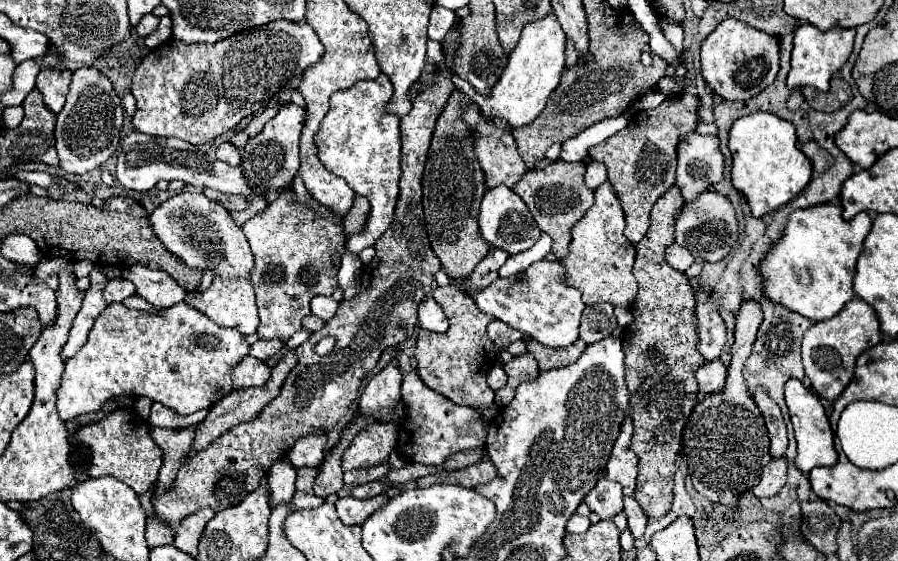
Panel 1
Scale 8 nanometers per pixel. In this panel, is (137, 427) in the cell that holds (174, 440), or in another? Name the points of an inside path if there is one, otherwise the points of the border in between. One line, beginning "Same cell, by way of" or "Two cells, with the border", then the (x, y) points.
Two cells, with the border (151, 426), (151, 435), (155, 443), (158, 443), (159, 447), (164, 451), (163, 466), (160, 468), (159, 476), (153, 485), (152, 492)

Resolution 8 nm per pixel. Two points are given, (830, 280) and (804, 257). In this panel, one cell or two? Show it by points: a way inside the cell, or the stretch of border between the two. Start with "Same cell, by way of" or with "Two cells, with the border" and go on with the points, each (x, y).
Same cell, by way of (821, 266)

